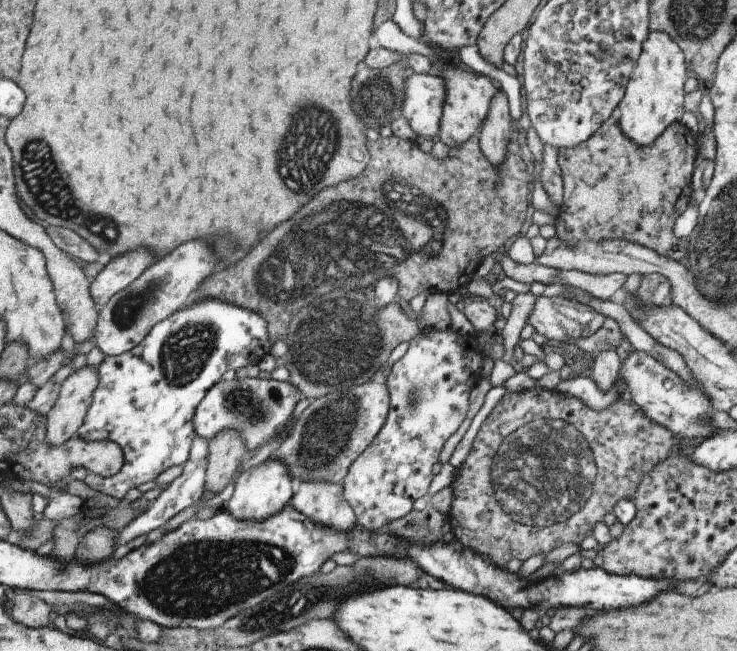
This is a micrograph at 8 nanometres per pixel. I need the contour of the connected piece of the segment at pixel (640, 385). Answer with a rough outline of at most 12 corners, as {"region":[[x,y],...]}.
{"region":[[645,352],[617,380],[653,422],[691,446],[717,432],[711,402]]}

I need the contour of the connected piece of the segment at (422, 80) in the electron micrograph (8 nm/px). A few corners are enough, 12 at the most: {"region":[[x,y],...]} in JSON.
{"region":[[407,72],[401,116],[435,140],[445,102],[439,76]]}

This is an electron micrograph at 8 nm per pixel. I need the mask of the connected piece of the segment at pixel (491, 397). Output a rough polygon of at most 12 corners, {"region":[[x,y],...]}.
{"region":[[503,384],[487,392],[467,432],[455,446],[449,464],[459,470],[493,406],[505,394]]}

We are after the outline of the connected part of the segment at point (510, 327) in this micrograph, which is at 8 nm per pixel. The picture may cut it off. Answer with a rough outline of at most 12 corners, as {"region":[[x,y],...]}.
{"region":[[517,294],[511,302],[511,316],[505,320],[503,334],[505,356],[509,362],[519,354],[519,332],[537,296]]}

